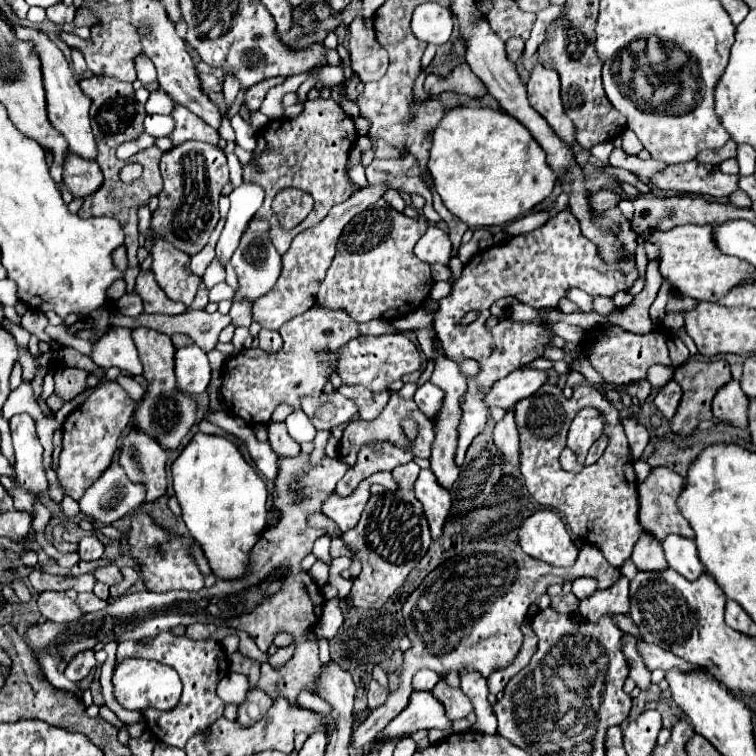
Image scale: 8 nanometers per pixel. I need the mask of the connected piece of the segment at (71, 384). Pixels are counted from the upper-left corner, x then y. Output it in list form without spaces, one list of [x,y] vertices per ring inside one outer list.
[[[55,368],[53,380],[55,380],[55,394],[61,396],[63,402],[73,400],[77,394],[81,394],[87,388],[87,372],[79,368]]]

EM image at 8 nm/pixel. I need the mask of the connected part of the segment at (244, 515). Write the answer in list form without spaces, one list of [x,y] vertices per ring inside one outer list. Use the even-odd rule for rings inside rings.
[[[197,432],[193,440],[183,448],[179,458],[171,464],[171,474],[173,474],[173,490],[183,510],[181,518],[189,534],[195,538],[195,542],[201,544],[213,574],[225,580],[243,576],[247,570],[249,552],[263,534],[267,520],[267,486],[263,478],[243,458],[241,450],[227,436],[203,434],[203,432]]]

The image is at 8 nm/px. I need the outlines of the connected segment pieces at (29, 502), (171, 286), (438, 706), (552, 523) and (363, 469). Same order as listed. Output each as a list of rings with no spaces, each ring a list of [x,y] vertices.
[[[15,414],[11,420],[11,436],[15,448],[15,508],[33,514],[33,500],[47,488],[47,478],[41,462],[43,446],[35,432],[35,420],[29,414]]]
[[[161,238],[155,240],[151,254],[157,284],[171,300],[179,300],[189,306],[201,284],[201,278],[189,270],[189,256]]]
[[[413,690],[407,708],[397,718],[393,718],[391,724],[387,724],[387,728],[383,732],[379,732],[375,742],[411,736],[413,732],[417,732],[421,728],[425,728],[425,730],[431,730],[431,728],[451,730],[453,724],[445,716],[443,704],[435,696],[431,696],[431,692]]]
[[[539,510],[523,522],[519,528],[519,546],[531,558],[551,566],[571,566],[579,552],[565,524],[553,510]]]
[[[387,442],[367,444],[359,450],[355,466],[349,468],[347,474],[339,480],[335,492],[341,497],[347,497],[357,488],[357,484],[363,478],[367,478],[375,472],[381,472],[381,470],[393,470],[395,466],[407,464],[411,460],[413,460],[411,452],[399,450]]]

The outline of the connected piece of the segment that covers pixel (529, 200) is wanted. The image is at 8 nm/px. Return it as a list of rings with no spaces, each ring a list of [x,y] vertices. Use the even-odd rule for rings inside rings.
[[[455,106],[449,108],[439,120],[437,128],[431,132],[429,148],[429,172],[433,184],[443,204],[451,214],[463,220],[469,228],[481,226],[503,226],[525,216],[535,204],[539,204],[553,190],[555,174],[545,162],[543,148],[535,142],[529,130],[509,116],[507,112],[489,110],[489,108],[467,108]]]

